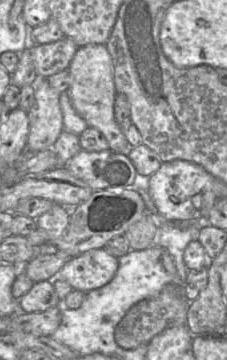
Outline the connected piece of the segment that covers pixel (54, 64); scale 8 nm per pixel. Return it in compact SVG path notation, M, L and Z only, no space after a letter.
M64 36L62 39L47 43L30 45L32 60L38 76L49 76L68 69L79 46L74 40Z

